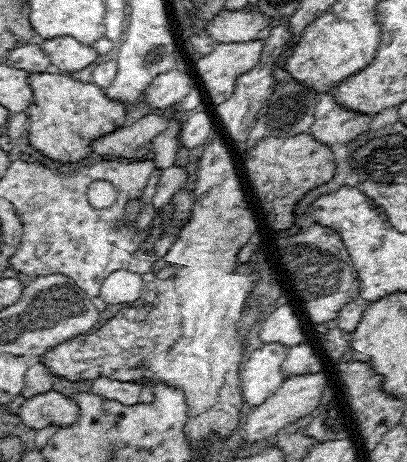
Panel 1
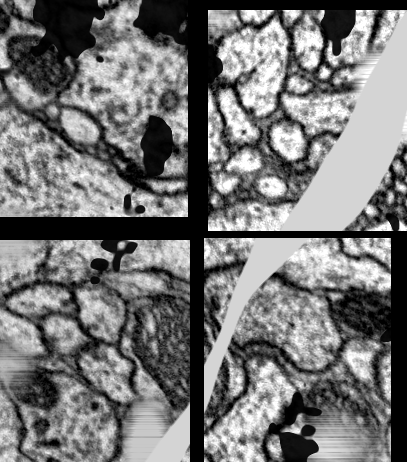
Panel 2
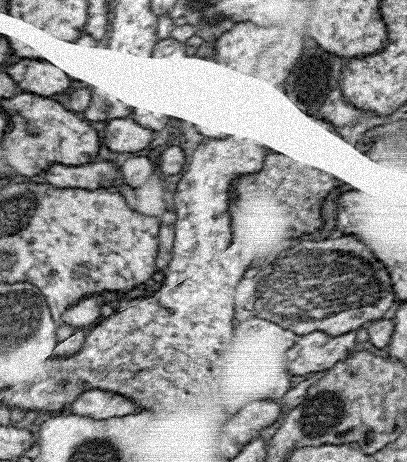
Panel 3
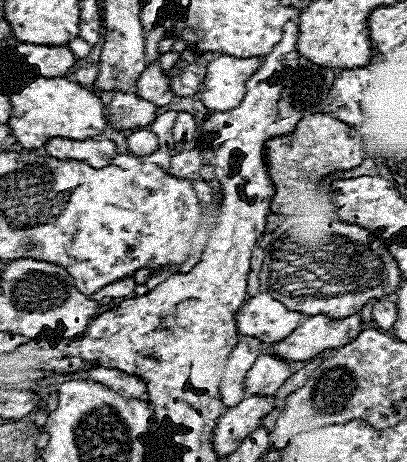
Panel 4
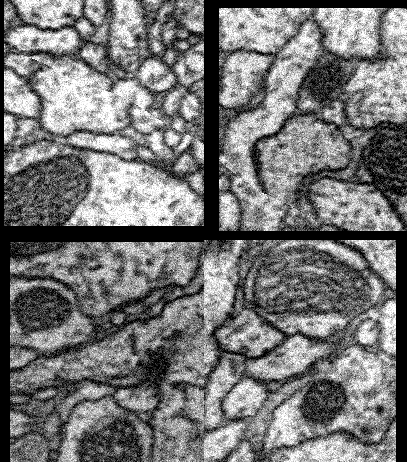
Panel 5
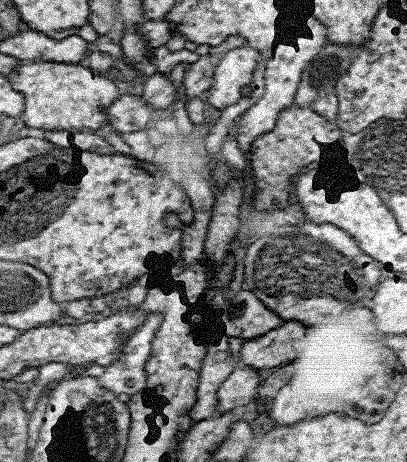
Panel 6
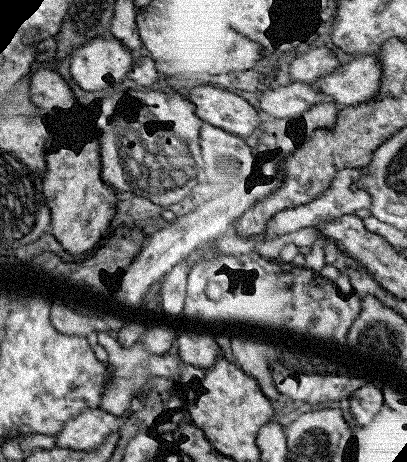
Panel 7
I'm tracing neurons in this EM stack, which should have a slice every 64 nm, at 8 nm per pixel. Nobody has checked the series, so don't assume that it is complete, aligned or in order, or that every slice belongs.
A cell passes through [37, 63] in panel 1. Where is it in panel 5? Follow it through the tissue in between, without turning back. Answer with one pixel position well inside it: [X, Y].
[24, 65]

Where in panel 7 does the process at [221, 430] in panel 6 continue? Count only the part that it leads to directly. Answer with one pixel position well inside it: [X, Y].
[357, 80]

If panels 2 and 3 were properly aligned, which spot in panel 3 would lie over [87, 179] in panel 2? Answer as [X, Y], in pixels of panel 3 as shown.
[161, 310]

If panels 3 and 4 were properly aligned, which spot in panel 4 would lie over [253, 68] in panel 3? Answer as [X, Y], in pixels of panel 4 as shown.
[242, 95]

